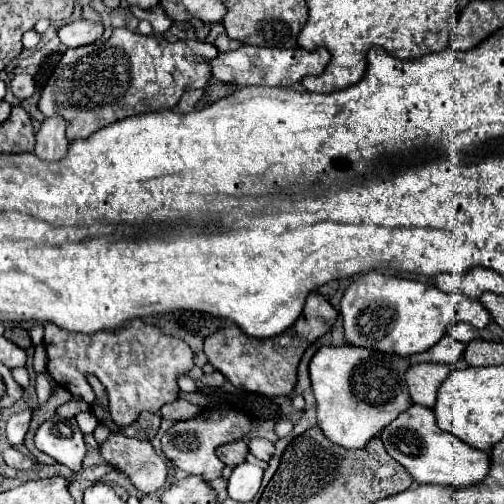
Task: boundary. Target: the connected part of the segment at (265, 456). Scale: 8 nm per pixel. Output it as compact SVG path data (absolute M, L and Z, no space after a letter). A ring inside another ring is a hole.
M252 438L248 442L248 448L258 460L264 460L264 462L268 462L272 458L272 454L274 454L274 444L264 440L264 438Z

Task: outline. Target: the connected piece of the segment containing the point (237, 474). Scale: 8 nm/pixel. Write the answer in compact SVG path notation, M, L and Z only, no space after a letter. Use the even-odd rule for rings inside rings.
M250 462L238 464L228 478L228 496L236 502L250 502L260 488L262 474L264 470L256 464Z

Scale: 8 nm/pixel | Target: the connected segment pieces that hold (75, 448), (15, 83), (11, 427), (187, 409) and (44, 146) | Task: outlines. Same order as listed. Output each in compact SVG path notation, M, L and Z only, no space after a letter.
M56 414L46 420L34 434L34 446L56 462L68 466L74 474L82 470L86 444L74 418L62 418Z
M18 74L12 78L10 82L10 90L14 92L16 98L20 100L26 100L26 98L32 98L34 92L36 92L36 86L34 86L34 78L30 74Z
M24 410L20 414L14 414L8 424L6 424L6 436L8 436L8 442L12 446L20 446L24 442L24 436L28 432L28 424L30 424L30 416L32 416L32 410Z
M178 398L178 400L170 402L170 404L164 404L162 410L160 410L160 416L170 420L170 422L188 420L188 418L192 418L196 414L198 414L198 408L194 404L190 404L188 400L182 400L182 398Z
M60 116L46 118L42 122L40 132L36 134L36 150L34 154L42 160L56 162L62 160L68 152L68 140L66 140L66 122Z

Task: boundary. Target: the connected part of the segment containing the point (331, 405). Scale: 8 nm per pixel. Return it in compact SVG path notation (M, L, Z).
M322 346L310 360L310 378L316 396L318 426L334 444L350 450L358 450L368 444L370 438L378 436L388 422L392 422L400 412L412 406L410 394L406 390L404 374L410 368L410 358L398 358L398 354L378 354L378 350L364 350L360 346Z

